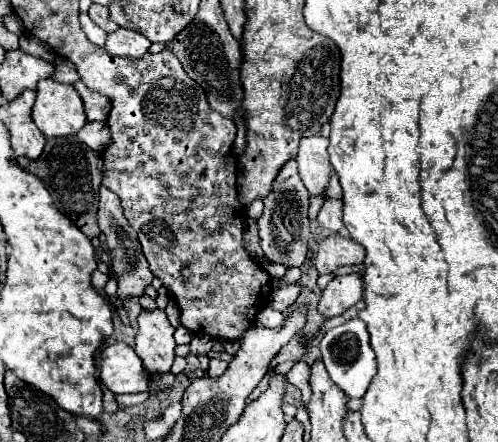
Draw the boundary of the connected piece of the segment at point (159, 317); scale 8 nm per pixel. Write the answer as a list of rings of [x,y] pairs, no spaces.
[[[160,308],[144,310],[138,316],[138,332],[134,350],[150,372],[170,372],[174,362],[174,326]]]

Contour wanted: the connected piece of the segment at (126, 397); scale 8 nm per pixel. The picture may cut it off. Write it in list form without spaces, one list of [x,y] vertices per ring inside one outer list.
[[[142,392],[142,394],[120,394],[120,396],[116,396],[116,400],[118,400],[118,404],[122,404],[122,406],[134,406],[134,404],[146,402],[148,396],[150,396],[148,392]]]

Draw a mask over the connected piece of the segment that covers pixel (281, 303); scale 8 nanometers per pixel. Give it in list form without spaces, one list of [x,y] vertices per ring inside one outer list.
[[[290,284],[290,286],[284,286],[284,288],[276,288],[270,296],[270,306],[280,310],[280,312],[286,312],[288,306],[292,306],[298,298],[298,292],[300,292],[300,286],[298,284]]]

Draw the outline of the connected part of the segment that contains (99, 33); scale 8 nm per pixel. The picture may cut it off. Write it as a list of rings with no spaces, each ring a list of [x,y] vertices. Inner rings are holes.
[[[80,14],[80,24],[82,24],[82,30],[86,32],[86,36],[96,44],[96,46],[104,46],[104,40],[106,40],[106,32],[102,28],[98,28],[88,14]]]

